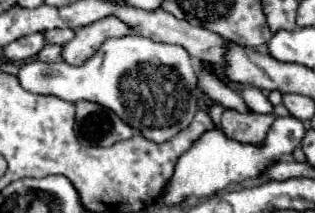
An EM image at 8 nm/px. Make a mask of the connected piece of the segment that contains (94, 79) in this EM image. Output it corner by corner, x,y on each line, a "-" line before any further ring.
140,35
104,41
98,53
78,67
64,61
28,61
20,67
20,85
32,93
54,95
72,103
80,99
100,103
156,143
164,143
188,127
198,111
196,71
186,49

